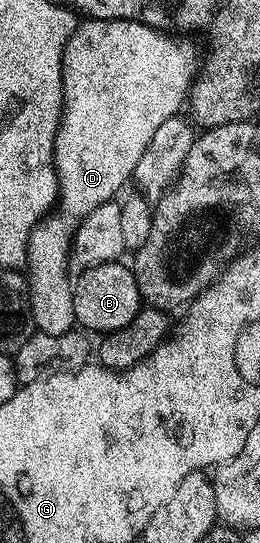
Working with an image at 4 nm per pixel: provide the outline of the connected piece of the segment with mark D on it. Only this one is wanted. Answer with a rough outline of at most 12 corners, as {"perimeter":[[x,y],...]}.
{"perimeter":[[86,18],[62,55],[56,207],[25,267],[34,327],[73,329],[74,235],[177,117],[173,35]]}

